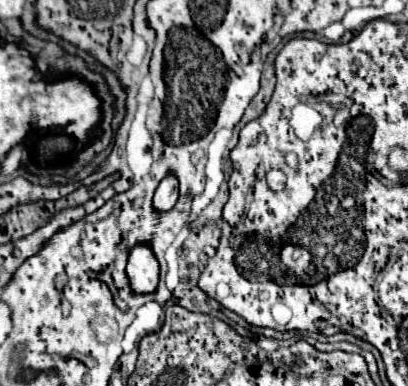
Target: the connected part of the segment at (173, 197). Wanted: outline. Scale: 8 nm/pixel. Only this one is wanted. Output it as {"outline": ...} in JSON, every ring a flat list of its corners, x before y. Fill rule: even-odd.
{"outline":[[168,175,160,181,154,199,152,199,152,207,162,213,162,211,170,211,178,201,178,181,174,175]]}

